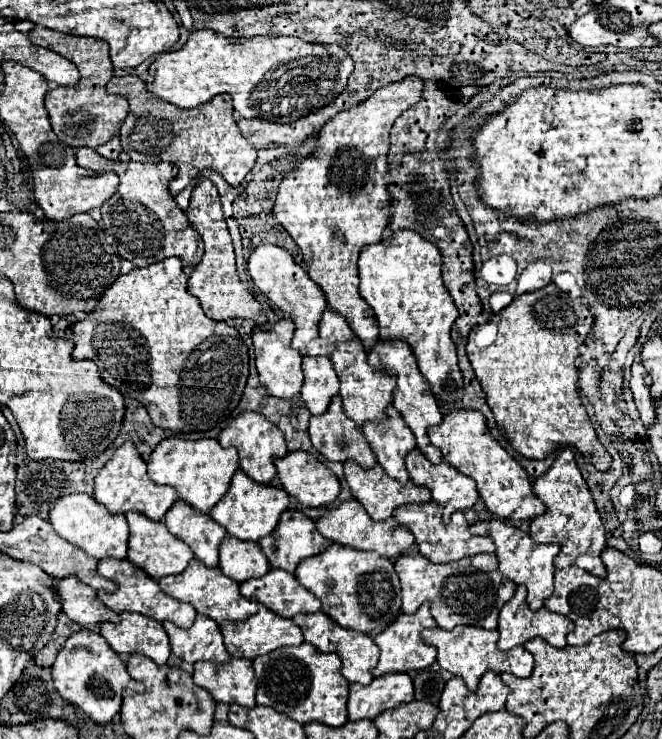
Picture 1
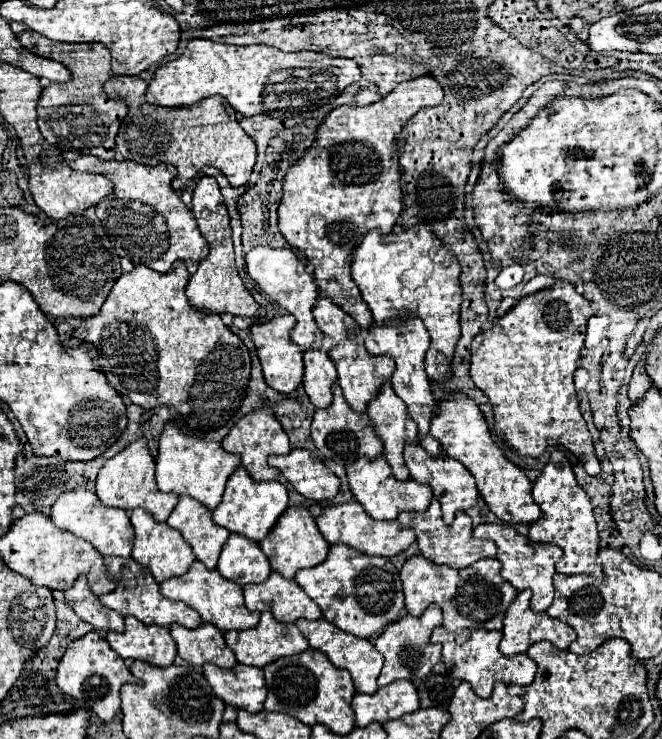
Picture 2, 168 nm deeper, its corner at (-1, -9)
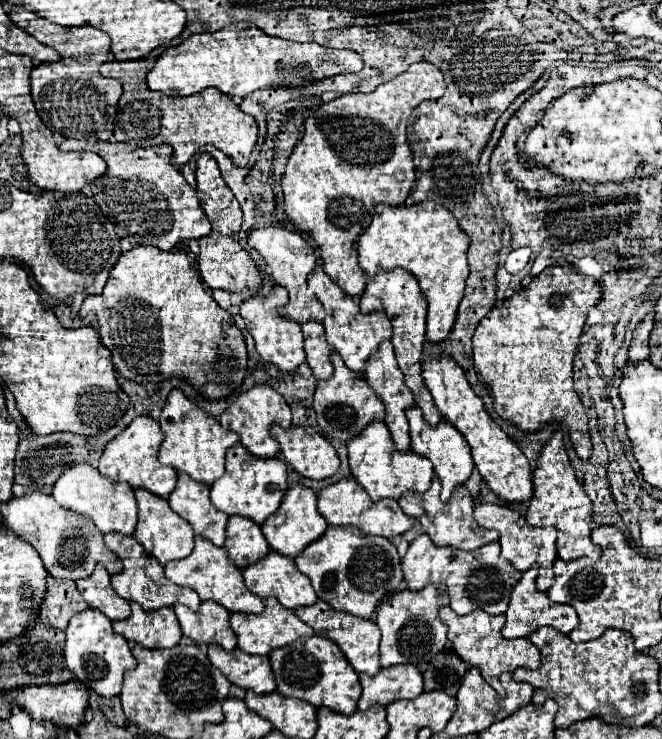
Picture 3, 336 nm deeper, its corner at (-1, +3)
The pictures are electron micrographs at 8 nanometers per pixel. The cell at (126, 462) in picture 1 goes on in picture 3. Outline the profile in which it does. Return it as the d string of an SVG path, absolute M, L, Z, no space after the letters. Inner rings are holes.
M137 416L117 438L113 438L105 446L105 450L99 458L99 472L109 480L127 482L127 484L131 484L131 488L145 488L161 498L167 498L175 488L177 472L159 462L157 454L159 454L161 442L163 442L161 426L149 416Z

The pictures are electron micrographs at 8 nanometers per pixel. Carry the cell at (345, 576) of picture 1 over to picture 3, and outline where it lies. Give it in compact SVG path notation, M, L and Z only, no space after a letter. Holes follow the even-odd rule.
M329 526L321 538L309 544L297 558L299 572L309 576L317 596L335 610L371 618L375 608L401 588L401 558L391 540L383 536L363 534L355 526Z

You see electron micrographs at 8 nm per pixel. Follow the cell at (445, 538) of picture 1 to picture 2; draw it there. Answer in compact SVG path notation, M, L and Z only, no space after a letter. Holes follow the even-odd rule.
M437 500L431 502L431 506L417 514L417 512L403 512L399 514L399 524L405 526L405 528L411 528L417 536L417 544L419 544L419 550L421 554L435 562L435 564L445 564L445 566L451 566L451 568L465 568L465 566L471 566L473 562L481 560L481 558L495 558L495 544L491 540L475 540L471 536L473 532L473 524L471 524L471 518L465 514L465 512L457 512L455 516L455 522L451 526L445 526L443 520L441 520L441 508L437 504Z

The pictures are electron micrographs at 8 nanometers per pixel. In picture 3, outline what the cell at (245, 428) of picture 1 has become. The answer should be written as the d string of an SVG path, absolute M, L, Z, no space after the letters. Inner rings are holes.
M257 384L257 386L249 388L247 392L239 394L231 402L231 406L219 416L219 422L221 422L221 426L225 430L237 432L241 444L249 452L253 452L253 456L267 458L267 456L275 456L277 454L277 442L273 442L273 438L271 438L271 426L279 424L283 428L289 428L291 426L291 410L289 410L285 398L277 390L273 390L267 384ZM273 444L275 444L275 448L273 448Z

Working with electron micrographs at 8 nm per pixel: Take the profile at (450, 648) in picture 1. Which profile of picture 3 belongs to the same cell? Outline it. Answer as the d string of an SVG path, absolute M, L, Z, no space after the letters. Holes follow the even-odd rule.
M449 606L439 608L441 622L449 626L449 640L455 648L455 652L467 662L467 666L477 666L481 668L481 674L487 684L491 684L501 698L505 698L506 692L502 687L499 677L503 672L513 672L517 668L529 668L537 670L539 668L539 648L529 640L529 638L515 638L507 640L501 636L501 628L505 624L505 616L491 616L483 610L473 610L465 616L455 614Z

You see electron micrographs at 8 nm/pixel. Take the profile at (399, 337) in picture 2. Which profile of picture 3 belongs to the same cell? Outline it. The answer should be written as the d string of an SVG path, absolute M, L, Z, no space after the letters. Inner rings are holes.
M395 268L389 272L379 272L377 276L373 276L365 288L365 292L359 298L359 306L363 312L373 312L377 308L383 308L385 314L389 316L391 324L393 324L393 346L395 346L395 356L399 362L399 368L405 374L405 384L411 388L413 396L415 396L415 404L423 410L425 420L429 424L439 424L441 420L441 412L437 410L433 396L429 394L423 376L421 376L421 352L423 352L423 340L425 340L425 318L427 318L427 300L423 296L423 290L417 282L417 278L403 270L403 268Z

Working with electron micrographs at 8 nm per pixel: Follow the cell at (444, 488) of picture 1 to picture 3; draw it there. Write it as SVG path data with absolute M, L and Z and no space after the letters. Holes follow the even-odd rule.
M415 404L411 408L407 408L407 420L411 426L411 450L429 458L433 462L433 470L441 480L441 500L449 500L453 488L457 484L467 482L467 478L471 476L473 470L473 458L471 458L471 448L465 442L465 438L457 432L457 428L453 428L453 424L449 424L447 420L441 420L437 426L431 426L429 422L425 422L421 408L417 408Z

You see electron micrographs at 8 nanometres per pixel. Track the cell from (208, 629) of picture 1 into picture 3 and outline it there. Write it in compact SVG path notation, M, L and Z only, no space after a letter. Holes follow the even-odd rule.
M201 602L199 610L193 612L181 604L173 606L181 630L195 642L219 644L225 650L233 650L237 646L237 636L229 624L229 610L225 610L217 602Z

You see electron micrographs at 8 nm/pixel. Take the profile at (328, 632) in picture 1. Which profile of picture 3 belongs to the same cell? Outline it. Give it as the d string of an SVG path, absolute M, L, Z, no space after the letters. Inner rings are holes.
M317 600L313 606L301 606L295 610L295 614L305 622L309 624L315 634L323 634L327 636L329 640L337 642L341 646L341 652L347 656L349 664L361 674L377 674L377 670L381 668L379 666L379 640L381 640L381 632L379 632L379 626L371 620L365 620L365 618L359 618L359 616L353 616L353 614L345 614L345 612L339 612L335 608L331 608L327 602L323 600Z

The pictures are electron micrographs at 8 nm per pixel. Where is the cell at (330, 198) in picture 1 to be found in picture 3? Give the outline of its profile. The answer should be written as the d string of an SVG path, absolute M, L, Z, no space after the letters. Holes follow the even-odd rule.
M417 62L397 78L383 82L371 94L343 94L337 100L321 104L311 114L307 114L305 134L295 146L281 180L285 194L285 214L295 230L309 234L317 242L325 272L353 298L359 298L367 284L367 274L357 260L357 240L371 224L371 216L367 214L373 212L373 208L381 202L389 206L405 204L415 182L413 152L407 140L407 120L411 110L423 100L439 98L443 92L445 80L441 70L429 62Z

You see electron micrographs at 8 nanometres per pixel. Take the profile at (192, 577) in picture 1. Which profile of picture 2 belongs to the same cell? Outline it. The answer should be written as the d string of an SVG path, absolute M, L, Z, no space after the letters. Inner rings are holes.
M195 560L189 568L189 572L185 576L179 578L171 578L159 584L161 594L169 600L179 600L185 602L187 606L191 606L193 610L199 612L201 620L205 624L213 624L217 626L221 632L227 630L249 630L255 628L259 622L259 612L251 612L247 610L245 602L243 602L243 588L225 580L217 570L207 570L199 560Z

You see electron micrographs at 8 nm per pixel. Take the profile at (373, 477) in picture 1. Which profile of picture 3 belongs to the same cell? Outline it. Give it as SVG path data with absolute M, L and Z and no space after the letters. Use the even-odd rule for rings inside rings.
M373 420L373 424L367 424L367 428L359 436L351 438L347 442L347 452L349 452L351 474L367 490L371 500L381 500L381 498L397 500L405 490L425 492L431 484L433 478L431 462L425 456L415 454L413 450L399 452L383 420Z

